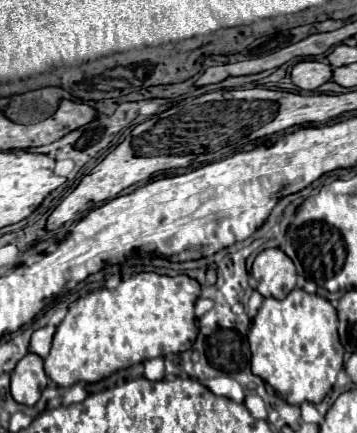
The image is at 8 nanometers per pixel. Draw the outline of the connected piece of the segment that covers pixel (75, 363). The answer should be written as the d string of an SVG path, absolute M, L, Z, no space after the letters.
M141 272L113 290L103 288L79 298L57 326L51 352L45 358L47 376L63 388L77 382L95 384L133 364L189 350L197 336L193 308L199 294L199 282L189 276Z

